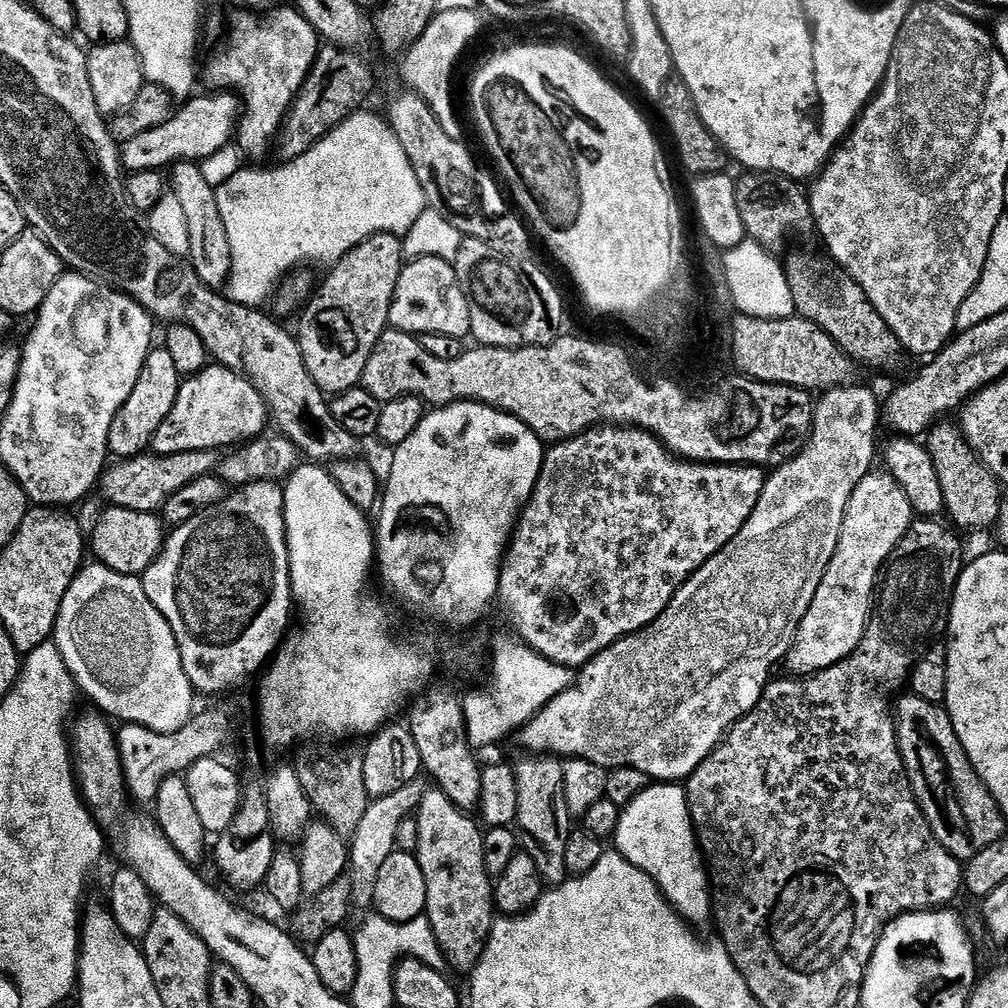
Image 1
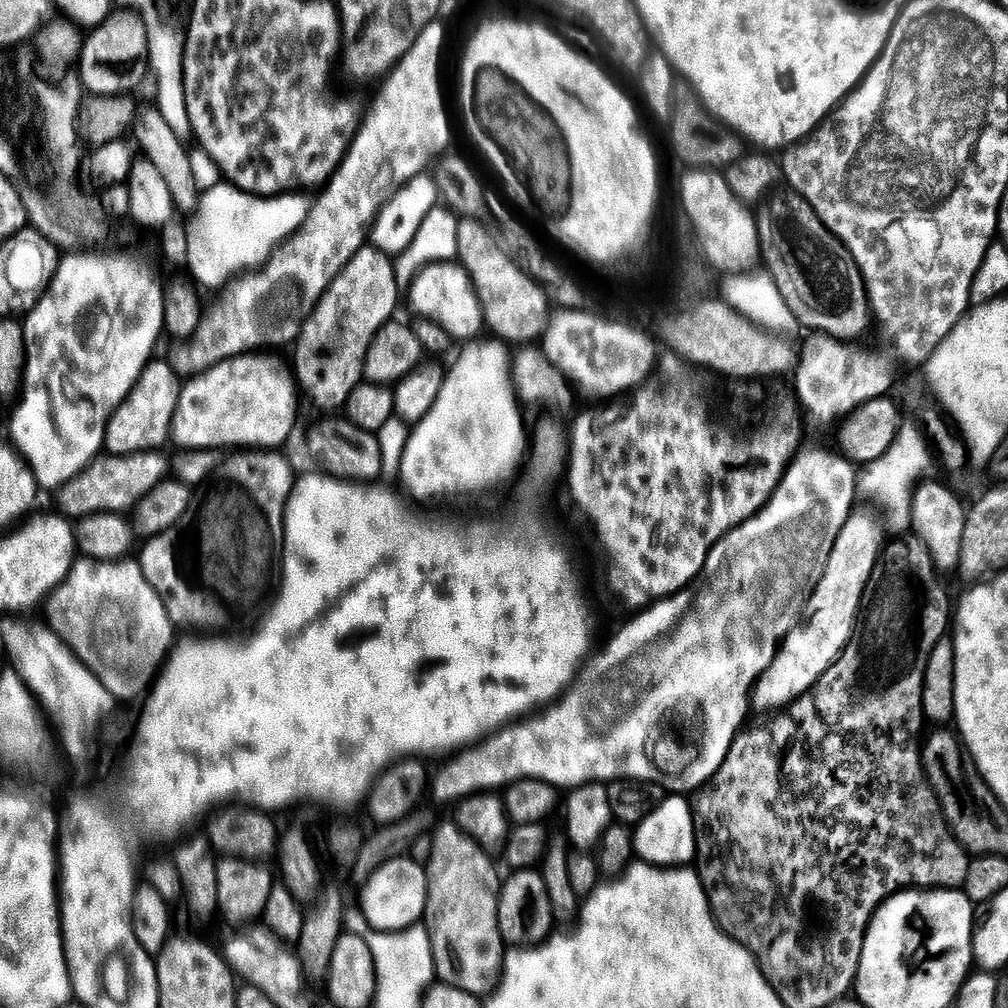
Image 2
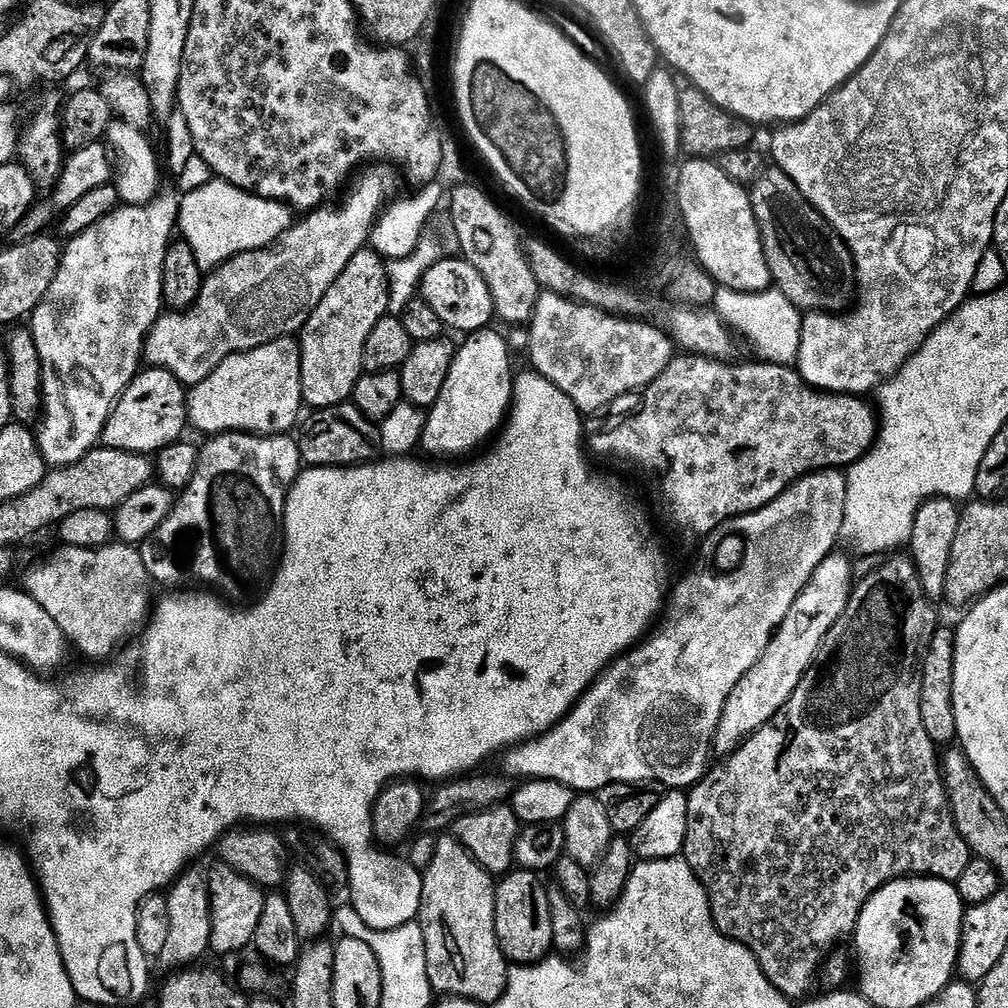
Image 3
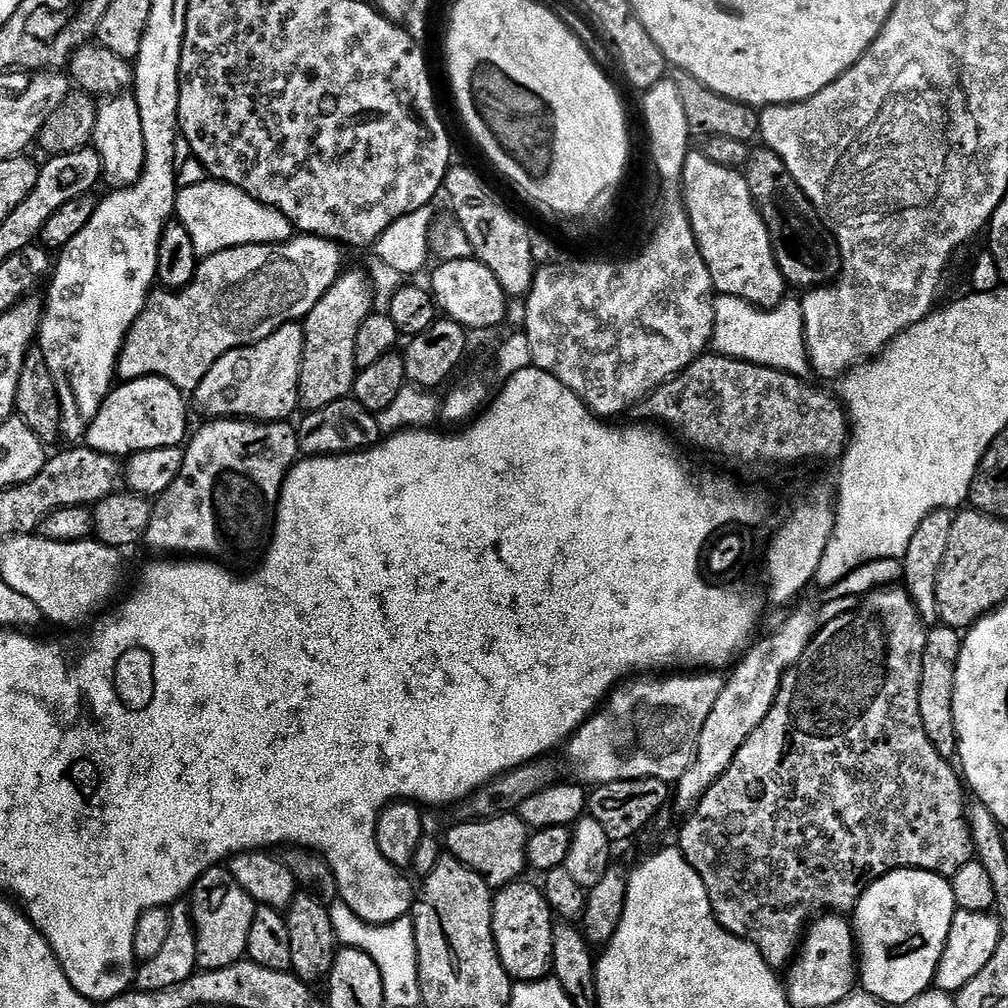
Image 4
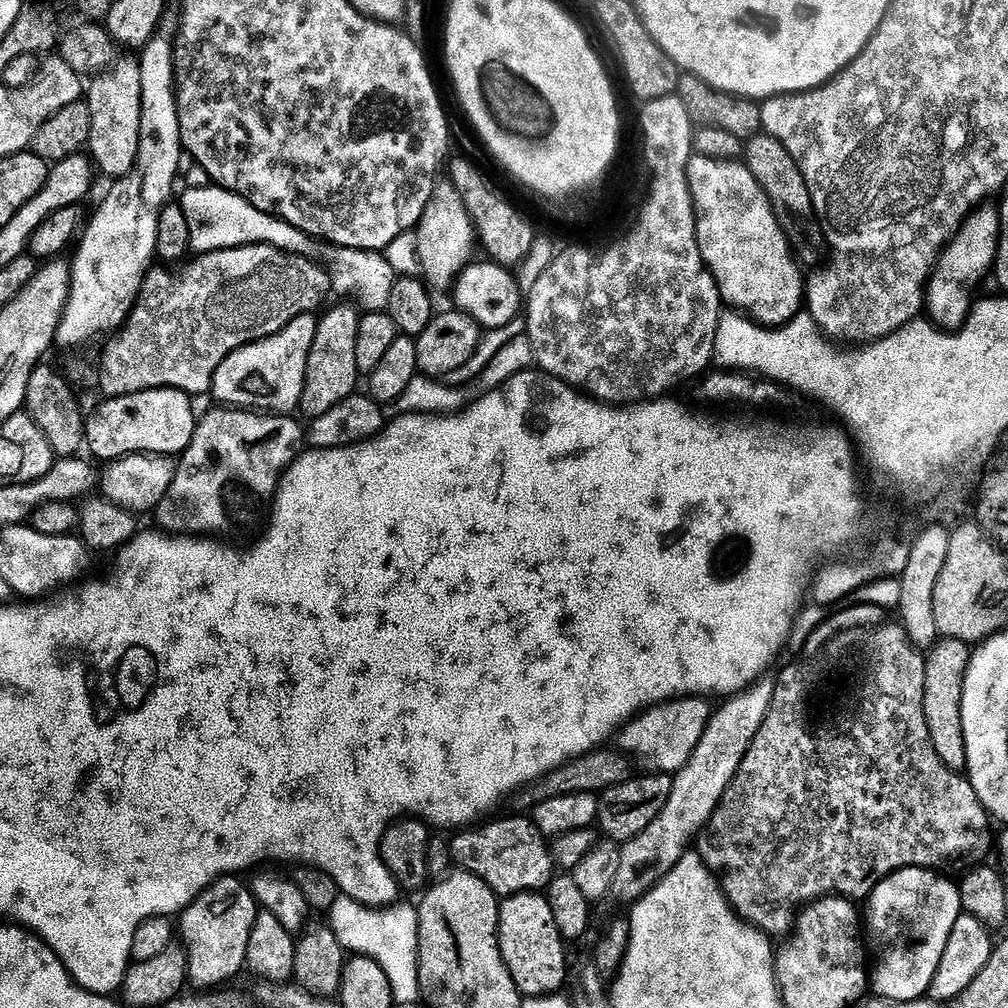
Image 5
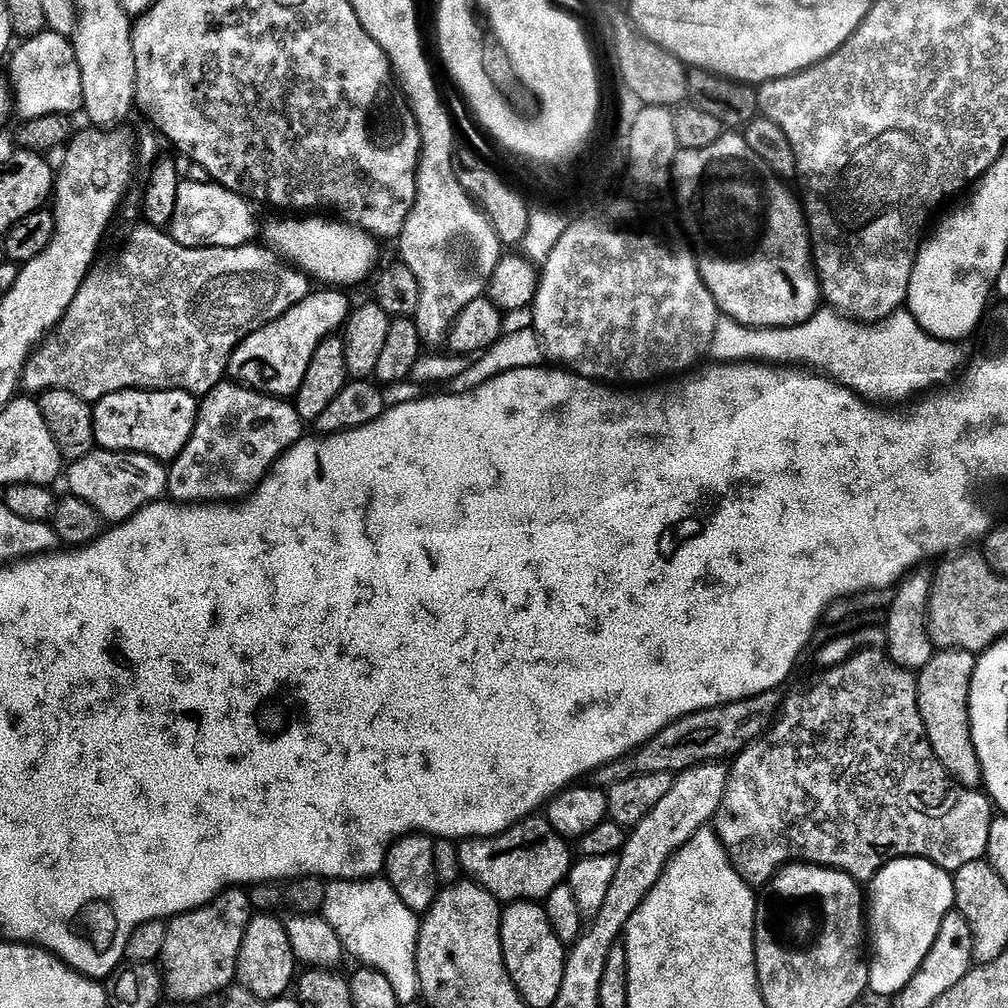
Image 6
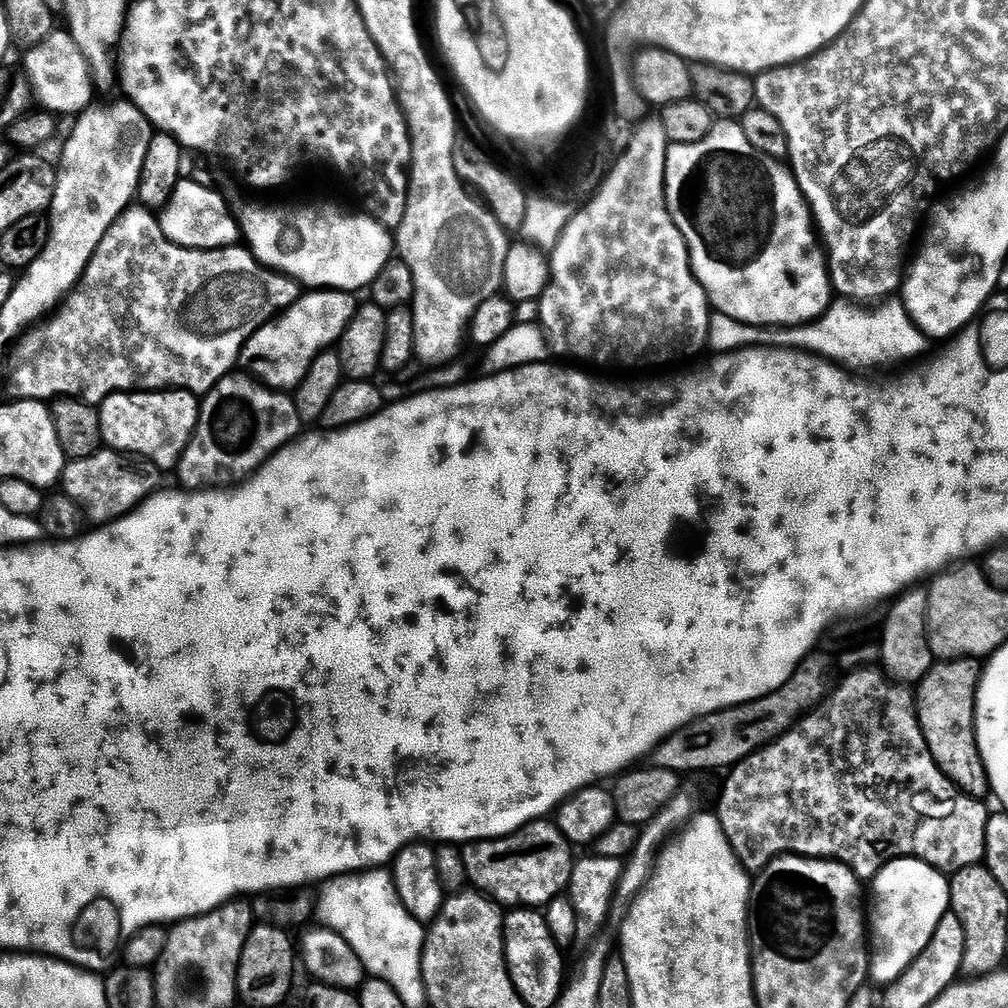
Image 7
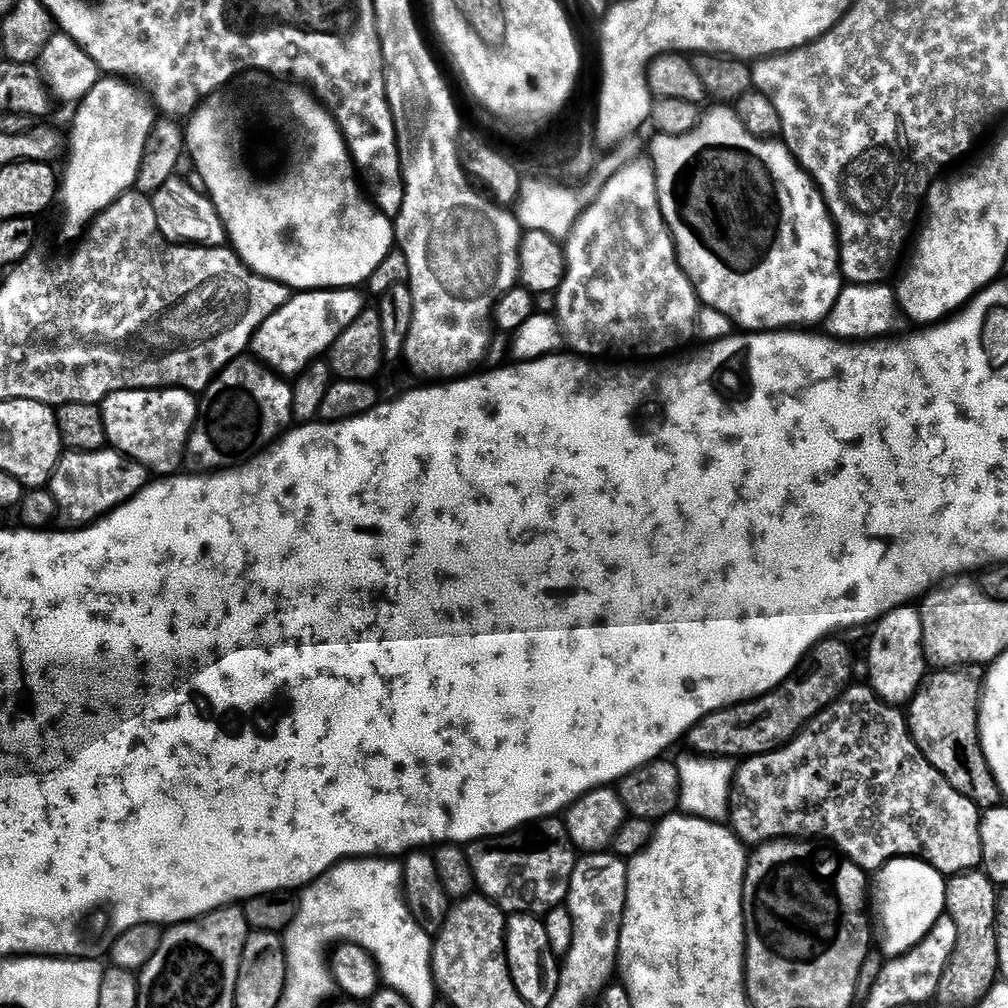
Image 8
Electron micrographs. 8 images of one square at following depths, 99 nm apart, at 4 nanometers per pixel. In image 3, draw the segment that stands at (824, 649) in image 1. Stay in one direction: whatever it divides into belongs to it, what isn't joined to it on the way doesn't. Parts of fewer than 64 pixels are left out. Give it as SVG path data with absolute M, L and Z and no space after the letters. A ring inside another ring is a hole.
M833 554L825 558L822 566L814 570L810 582L794 602L790 614L780 623L780 629L772 635L756 665L734 686L720 715L716 727L714 748L723 754L731 754L761 726L777 716L780 707L792 697L798 682L817 663L820 647L825 647L830 633L843 616L848 597L852 595L852 564L844 556Z

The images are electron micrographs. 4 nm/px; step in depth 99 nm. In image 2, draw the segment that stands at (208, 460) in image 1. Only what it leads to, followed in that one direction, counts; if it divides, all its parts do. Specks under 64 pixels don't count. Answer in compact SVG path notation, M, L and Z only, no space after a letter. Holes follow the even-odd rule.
M160 450L151 452L133 452L131 456L101 455L92 464L80 472L71 482L59 489L59 511L68 518L83 518L99 512L114 512L128 514L136 505L154 490L170 472L170 460L164 457Z

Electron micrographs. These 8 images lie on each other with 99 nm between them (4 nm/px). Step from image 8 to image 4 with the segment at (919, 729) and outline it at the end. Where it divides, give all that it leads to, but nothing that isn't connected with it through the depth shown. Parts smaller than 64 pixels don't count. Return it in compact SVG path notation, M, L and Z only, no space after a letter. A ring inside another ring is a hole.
M936 626L928 633L928 641L922 654L922 678L918 690L918 714L922 714L922 726L926 726L926 738L934 742L934 750L942 758L951 761L959 753L960 743L954 722L954 690L956 689L956 663L960 657L962 636L957 629Z

